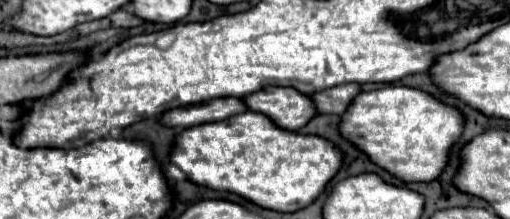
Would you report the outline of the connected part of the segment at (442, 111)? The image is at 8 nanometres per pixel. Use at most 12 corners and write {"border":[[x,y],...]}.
{"border":[[428,91],[360,93],[340,133],[406,183],[434,181],[466,127]]}

